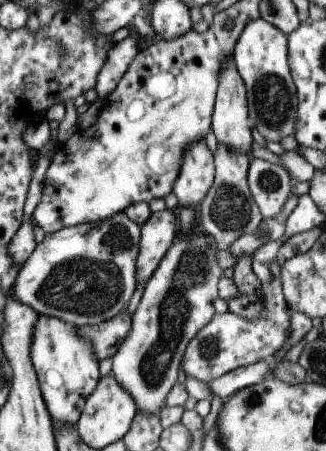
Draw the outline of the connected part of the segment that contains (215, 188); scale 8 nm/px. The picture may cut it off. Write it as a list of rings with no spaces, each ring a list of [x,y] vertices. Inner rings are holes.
[[[217,144],[215,152],[212,154],[214,161],[214,178],[207,194],[197,206],[199,211],[199,222],[203,230],[220,250],[225,250],[231,246],[233,240],[237,240],[241,234],[249,234],[259,229],[261,216],[257,204],[250,196],[246,175],[250,160],[245,158],[245,154],[239,154],[237,150],[227,150],[225,146]]]

